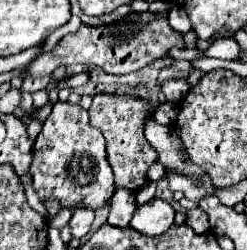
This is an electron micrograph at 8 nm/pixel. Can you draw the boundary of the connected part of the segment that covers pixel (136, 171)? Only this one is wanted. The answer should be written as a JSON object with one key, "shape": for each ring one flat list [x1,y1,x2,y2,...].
{"shape":[[96,94,90,106,90,124,100,128,106,138,108,162,114,170,116,186,126,190,140,190,146,184,148,168,158,160,156,150,144,140,144,124,152,118,156,106,150,104,148,98,138,96,118,96,118,94]]}

